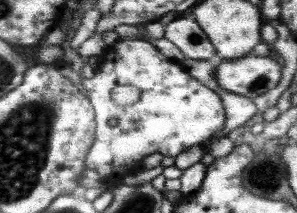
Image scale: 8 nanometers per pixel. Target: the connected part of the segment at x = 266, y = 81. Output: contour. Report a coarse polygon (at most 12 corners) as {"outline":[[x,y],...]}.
{"outline":[[248,55],[215,70],[223,89],[254,99],[281,80],[281,64]]}

